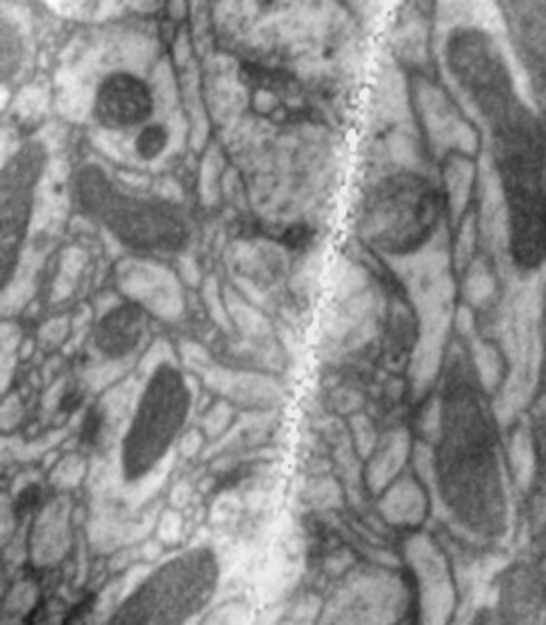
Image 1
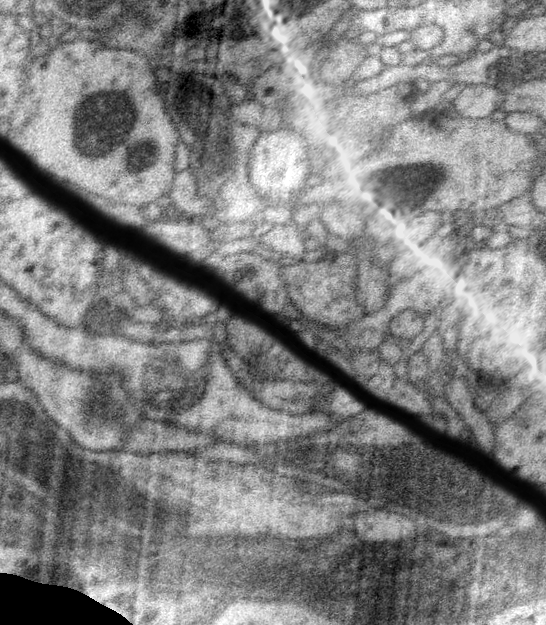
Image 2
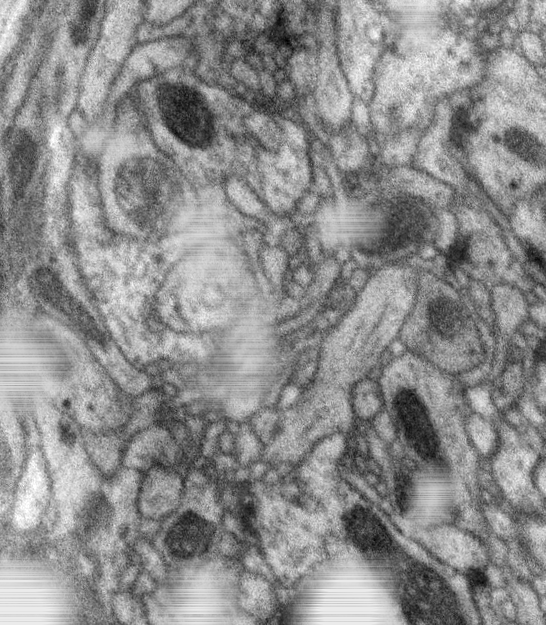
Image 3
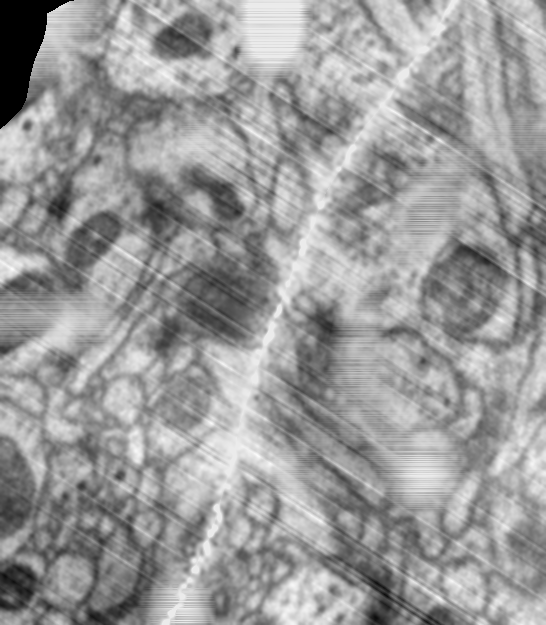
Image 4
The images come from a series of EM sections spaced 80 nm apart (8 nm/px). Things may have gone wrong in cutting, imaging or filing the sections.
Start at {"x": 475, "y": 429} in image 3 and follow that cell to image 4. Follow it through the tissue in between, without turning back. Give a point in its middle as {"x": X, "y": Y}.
{"x": 143, "y": 529}

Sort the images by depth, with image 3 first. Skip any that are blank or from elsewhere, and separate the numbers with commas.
3, 4, 1, 2

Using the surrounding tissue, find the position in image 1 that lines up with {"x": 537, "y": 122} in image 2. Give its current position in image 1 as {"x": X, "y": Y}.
{"x": 76, "y": 539}

